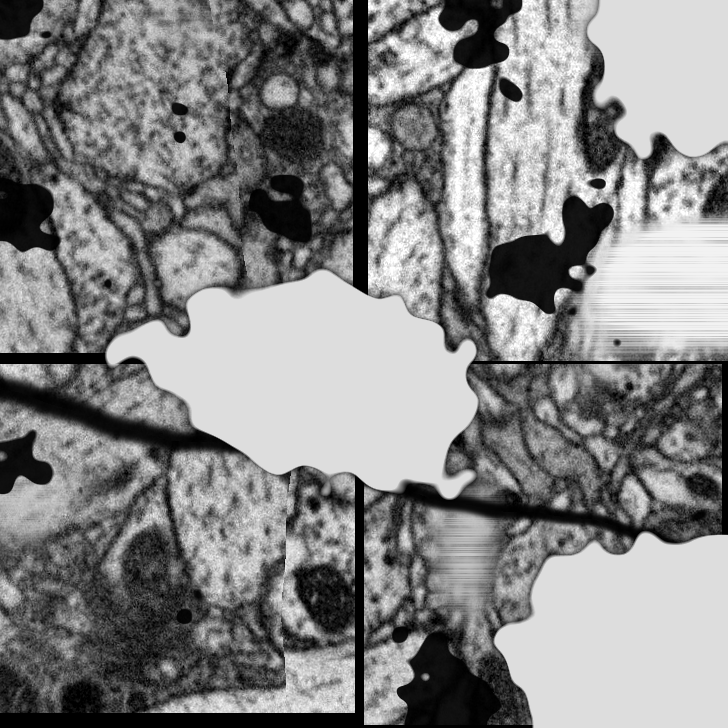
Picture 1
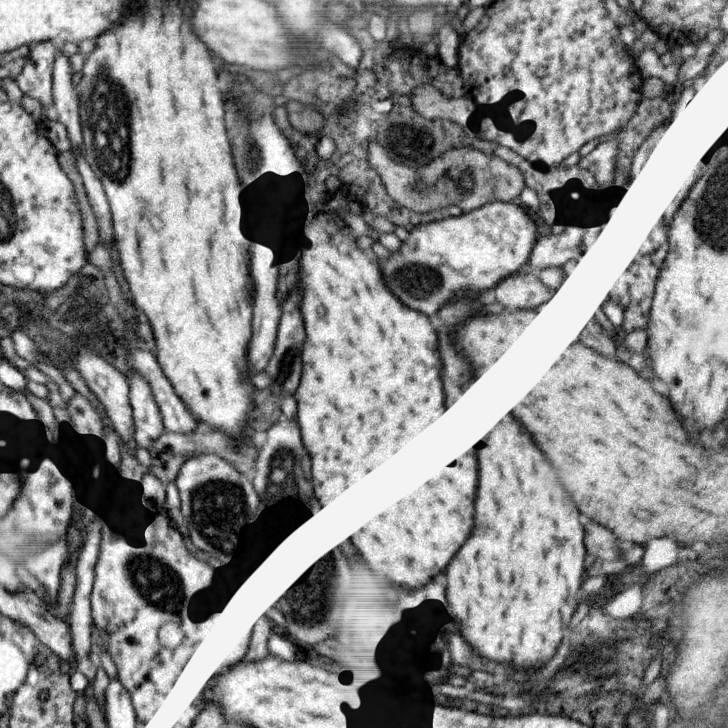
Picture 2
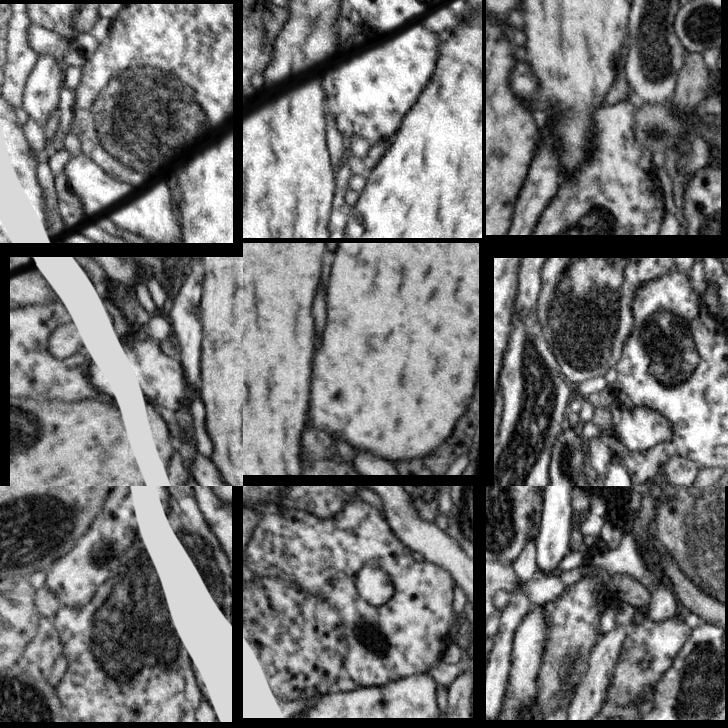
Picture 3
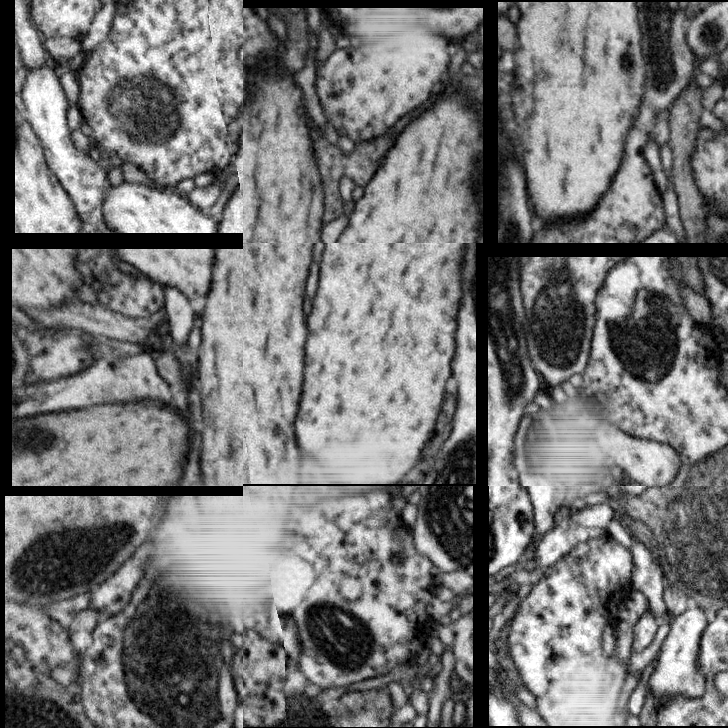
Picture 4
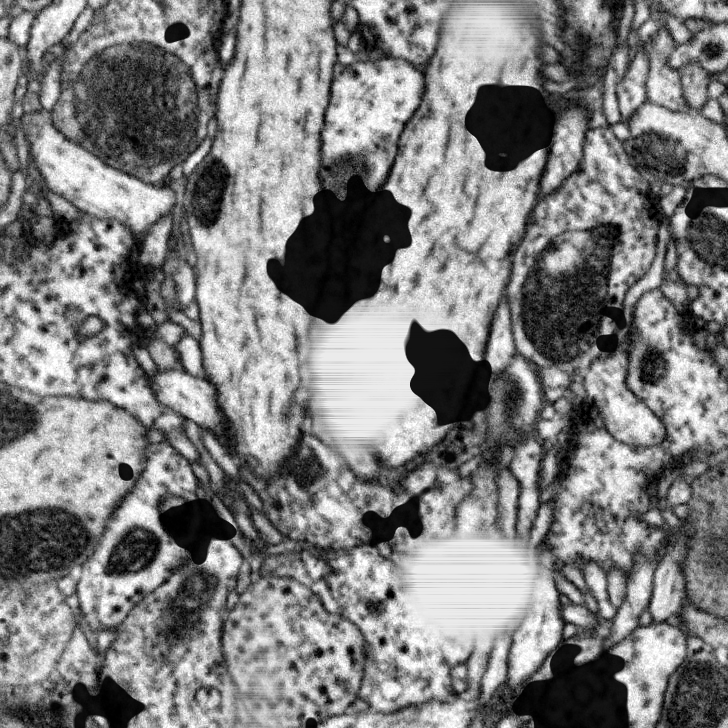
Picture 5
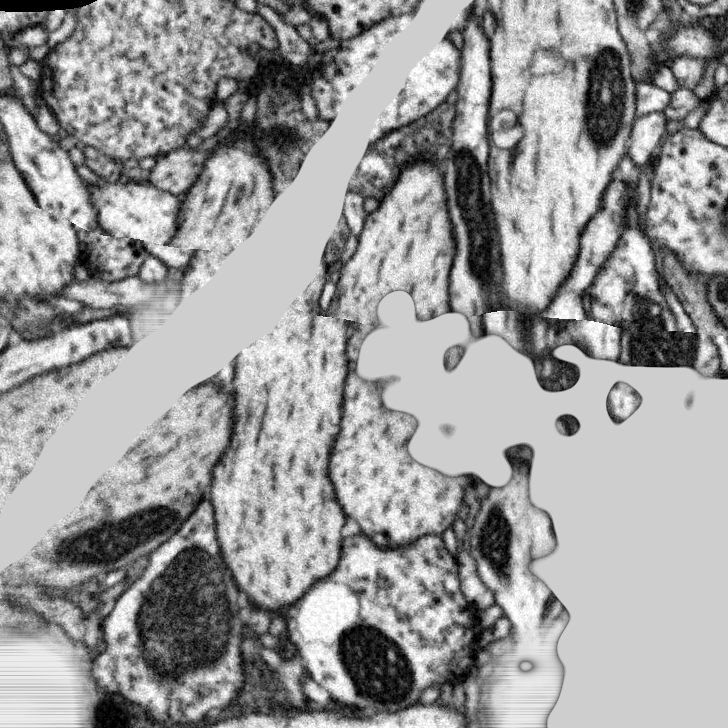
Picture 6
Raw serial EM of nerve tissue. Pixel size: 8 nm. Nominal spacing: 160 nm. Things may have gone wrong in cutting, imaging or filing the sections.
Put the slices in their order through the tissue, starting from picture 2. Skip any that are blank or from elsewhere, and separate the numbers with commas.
2, 1, 6, 4, 3, 5

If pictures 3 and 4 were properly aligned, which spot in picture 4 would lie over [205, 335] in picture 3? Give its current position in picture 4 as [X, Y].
[209, 357]

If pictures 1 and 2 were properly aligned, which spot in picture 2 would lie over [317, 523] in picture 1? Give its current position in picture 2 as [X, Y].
[425, 591]

